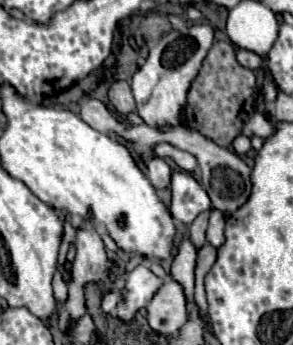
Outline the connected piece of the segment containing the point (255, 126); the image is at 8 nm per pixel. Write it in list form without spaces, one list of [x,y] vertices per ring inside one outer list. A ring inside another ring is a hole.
[[[258,112],[252,114],[250,120],[248,120],[248,122],[244,124],[244,128],[242,128],[242,134],[244,134],[244,136],[260,136],[262,140],[270,138],[274,132],[276,132],[276,124],[270,122],[266,116],[258,114]]]

